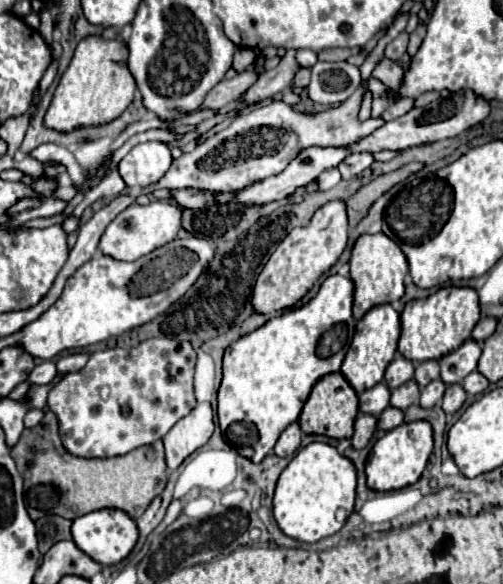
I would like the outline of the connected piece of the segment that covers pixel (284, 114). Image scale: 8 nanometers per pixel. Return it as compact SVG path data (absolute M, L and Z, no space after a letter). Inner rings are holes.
M359 87L347 101L339 107L323 111L323 113L299 113L283 101L273 101L261 109L255 109L247 115L239 115L227 129L211 135L193 151L183 153L179 159L173 159L169 171L157 181L143 189L139 195L151 195L157 189L183 189L183 187L199 187L207 191L217 189L241 189L255 179L263 179L275 173L281 173L287 163L309 145L347 145L353 143L377 127L383 125L383 119L367 119L363 123L357 121L359 105L361 105L363 89Z

